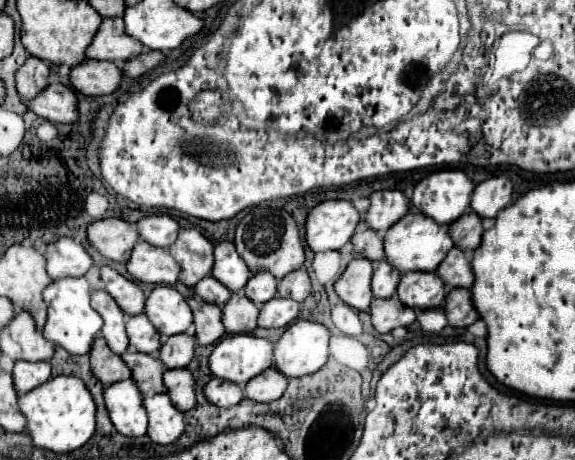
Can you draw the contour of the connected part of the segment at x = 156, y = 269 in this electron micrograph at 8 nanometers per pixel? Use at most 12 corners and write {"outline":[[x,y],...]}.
{"outline":[[140,240],[128,260],[134,280],[176,284],[180,264]]}

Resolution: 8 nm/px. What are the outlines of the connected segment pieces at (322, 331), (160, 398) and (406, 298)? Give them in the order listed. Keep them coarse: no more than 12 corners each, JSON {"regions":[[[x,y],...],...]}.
{"regions":[[[298,320],[274,348],[288,378],[318,372],[328,360],[330,330]],[[168,394],[146,396],[148,436],[172,444],[184,434],[184,414]],[[406,272],[396,294],[414,310],[440,308],[446,284],[436,272]]]}

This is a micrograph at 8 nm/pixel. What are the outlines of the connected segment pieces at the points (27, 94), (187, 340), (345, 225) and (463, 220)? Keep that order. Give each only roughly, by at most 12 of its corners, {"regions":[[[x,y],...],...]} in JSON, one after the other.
{"regions":[[[28,56],[16,70],[16,88],[34,98],[48,84],[50,68]],[[194,336],[164,340],[160,360],[166,368],[184,368],[194,358]],[[326,200],[306,220],[314,252],[340,250],[360,214],[348,200]],[[476,212],[450,224],[454,244],[466,252],[480,246],[484,234]]]}

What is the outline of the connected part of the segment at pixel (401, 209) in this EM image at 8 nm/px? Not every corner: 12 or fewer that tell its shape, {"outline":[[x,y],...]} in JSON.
{"outline":[[400,190],[370,196],[366,222],[386,232],[410,212],[408,196]]}

